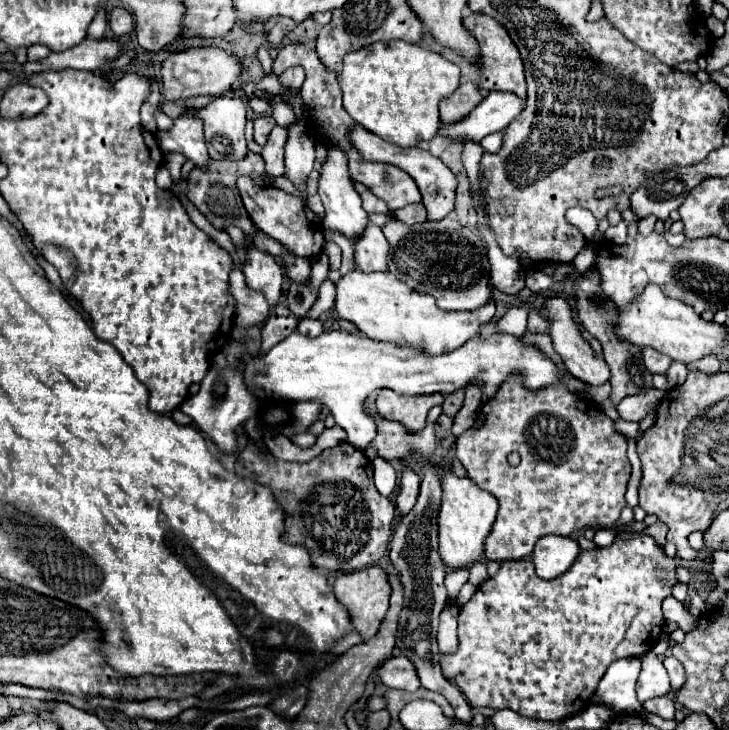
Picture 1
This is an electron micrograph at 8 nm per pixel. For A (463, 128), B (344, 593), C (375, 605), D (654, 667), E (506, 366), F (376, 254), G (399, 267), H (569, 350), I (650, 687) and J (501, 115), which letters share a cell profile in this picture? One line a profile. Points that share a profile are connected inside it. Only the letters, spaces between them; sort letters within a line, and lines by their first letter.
A J
B C
D I
E
F
G
H

